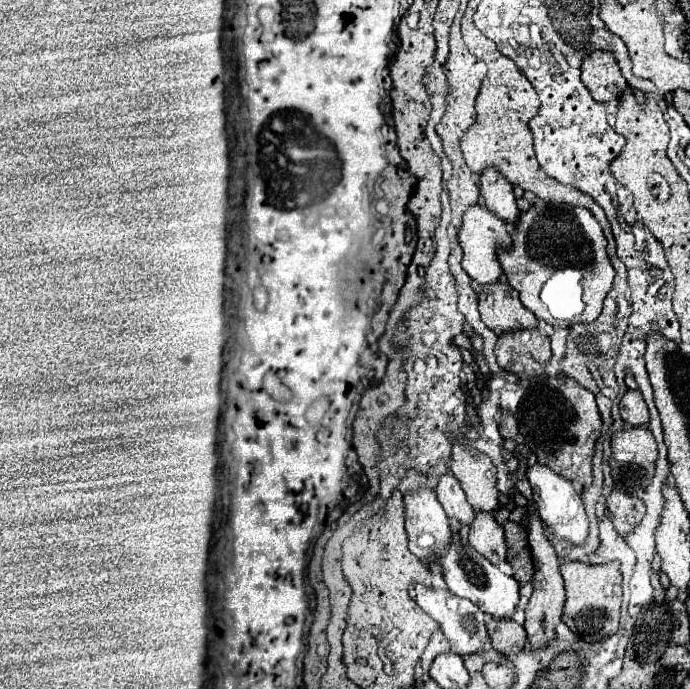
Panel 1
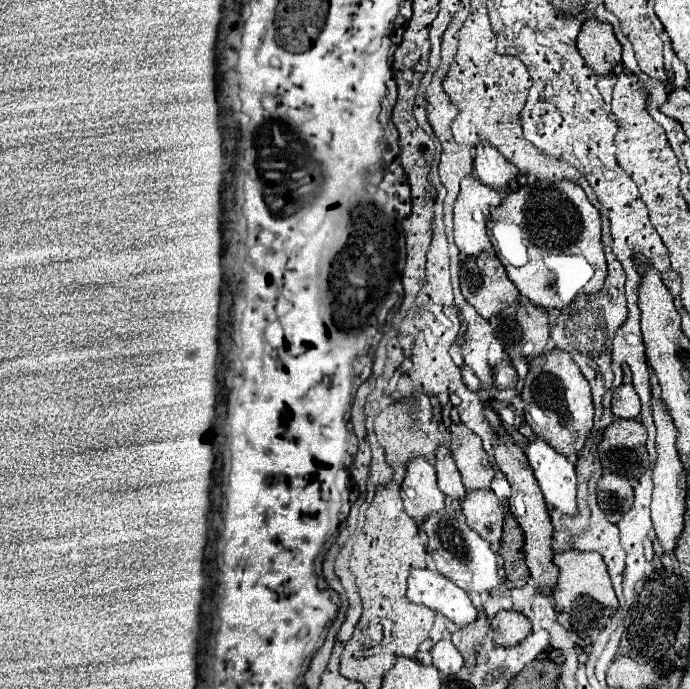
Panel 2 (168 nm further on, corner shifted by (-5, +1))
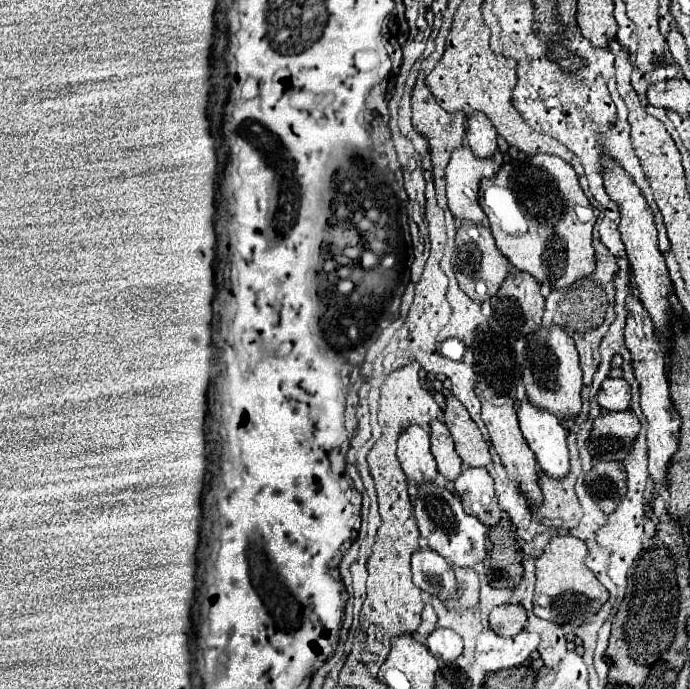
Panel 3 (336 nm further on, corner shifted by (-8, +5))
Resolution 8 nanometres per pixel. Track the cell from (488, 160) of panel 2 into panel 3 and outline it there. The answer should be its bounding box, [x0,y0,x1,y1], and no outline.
[466,112,498,158]

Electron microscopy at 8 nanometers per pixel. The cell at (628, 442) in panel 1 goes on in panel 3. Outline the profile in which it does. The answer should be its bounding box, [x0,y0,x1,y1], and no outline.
[588,412,640,460]

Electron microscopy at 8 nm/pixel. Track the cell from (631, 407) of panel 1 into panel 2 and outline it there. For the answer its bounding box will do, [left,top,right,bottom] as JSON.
[611,384,641,418]

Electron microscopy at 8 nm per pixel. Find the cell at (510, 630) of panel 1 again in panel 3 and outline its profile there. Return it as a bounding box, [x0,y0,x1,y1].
[490,604,526,636]

